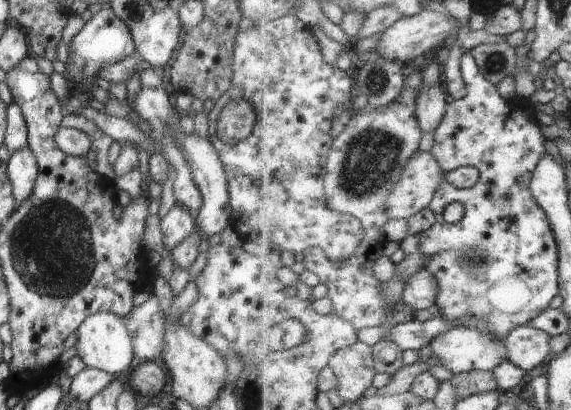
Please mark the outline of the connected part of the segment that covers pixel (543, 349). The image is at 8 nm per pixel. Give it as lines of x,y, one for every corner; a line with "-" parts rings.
530,325
513,329
505,340
507,357
515,366
532,371
553,356
549,333

